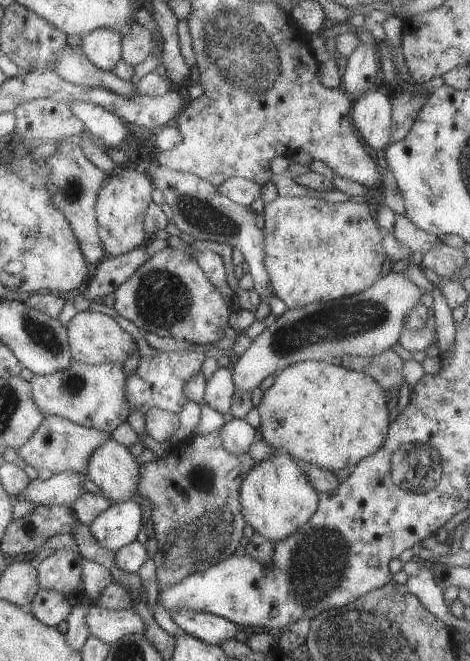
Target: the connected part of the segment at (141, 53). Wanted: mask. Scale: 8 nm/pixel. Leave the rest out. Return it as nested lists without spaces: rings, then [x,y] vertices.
[[[133,23],[121,35],[121,59],[132,67],[139,64],[153,50],[151,32],[139,23]]]

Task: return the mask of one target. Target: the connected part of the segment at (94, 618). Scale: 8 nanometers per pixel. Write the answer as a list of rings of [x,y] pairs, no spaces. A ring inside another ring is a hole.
[[[90,604],[86,625],[89,635],[109,645],[122,636],[144,631],[144,622],[133,608],[109,610]]]

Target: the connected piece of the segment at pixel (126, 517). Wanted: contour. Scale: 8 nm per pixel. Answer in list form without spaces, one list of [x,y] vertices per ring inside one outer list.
[[[129,499],[122,503],[110,503],[88,526],[97,544],[115,552],[127,543],[136,540],[142,531],[141,509]]]

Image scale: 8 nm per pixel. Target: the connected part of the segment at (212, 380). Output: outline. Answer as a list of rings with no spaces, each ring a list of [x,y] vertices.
[[[217,367],[206,380],[201,404],[205,403],[209,408],[221,414],[229,412],[235,390],[228,367]]]

